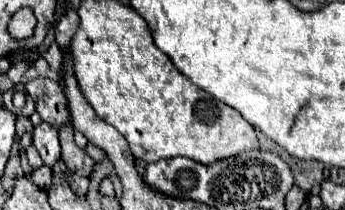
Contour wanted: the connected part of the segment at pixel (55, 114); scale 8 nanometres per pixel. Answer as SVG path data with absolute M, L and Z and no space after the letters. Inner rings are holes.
M36 77L26 85L26 91L34 99L42 121L54 123L58 129L68 121L68 103L58 81Z

